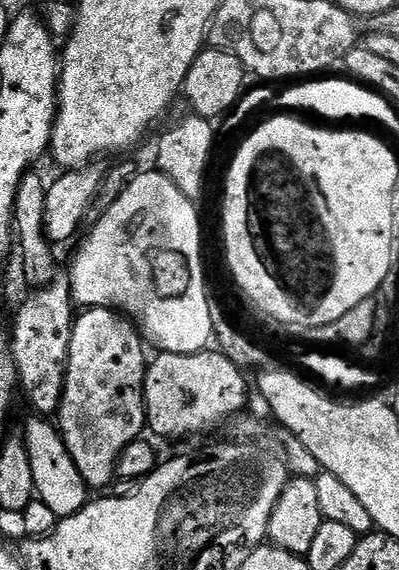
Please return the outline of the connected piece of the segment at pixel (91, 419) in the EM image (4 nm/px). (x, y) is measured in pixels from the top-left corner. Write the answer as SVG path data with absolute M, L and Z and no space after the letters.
M88 308L80 311L71 326L57 427L69 450L69 458L73 458L73 466L77 466L88 489L106 489L116 479L119 458L125 446L140 439L147 428L147 407L143 397L149 363L146 350L148 351L145 341L134 323L109 308Z

